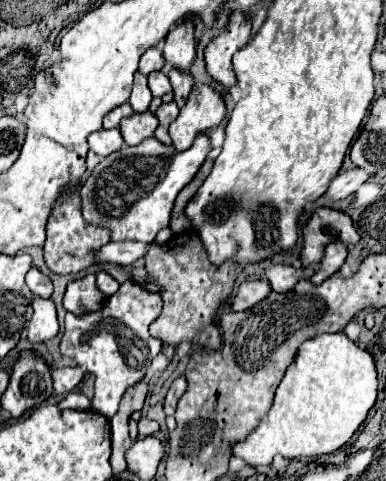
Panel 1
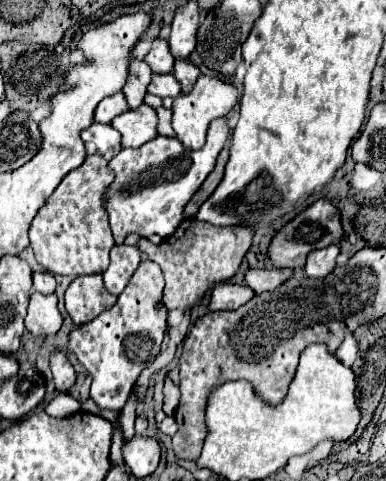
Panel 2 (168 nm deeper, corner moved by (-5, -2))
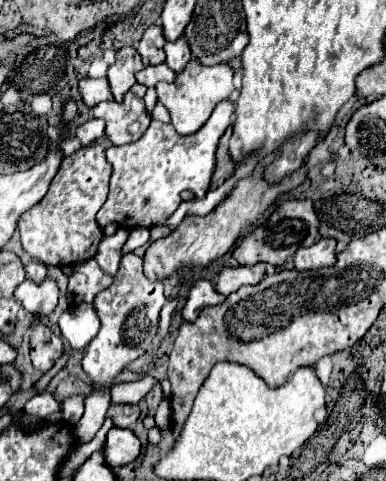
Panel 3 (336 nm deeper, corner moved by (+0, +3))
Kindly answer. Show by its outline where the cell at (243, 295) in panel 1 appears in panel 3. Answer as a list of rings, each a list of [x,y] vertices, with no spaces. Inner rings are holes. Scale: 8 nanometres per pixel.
[[[200,279],[196,281],[196,285],[190,289],[188,293],[188,301],[182,309],[182,315],[186,321],[196,321],[198,313],[204,309],[204,307],[210,307],[210,305],[218,305],[218,303],[224,303],[224,295],[216,293],[216,287],[212,281],[208,279]]]

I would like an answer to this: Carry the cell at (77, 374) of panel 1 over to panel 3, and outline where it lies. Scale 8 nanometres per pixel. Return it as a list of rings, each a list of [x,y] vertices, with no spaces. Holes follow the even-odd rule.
[[[38,323],[30,337],[32,365],[36,369],[40,369],[42,373],[46,373],[56,365],[56,361],[62,357],[62,353],[64,353],[64,341],[58,335],[54,335],[48,327]]]

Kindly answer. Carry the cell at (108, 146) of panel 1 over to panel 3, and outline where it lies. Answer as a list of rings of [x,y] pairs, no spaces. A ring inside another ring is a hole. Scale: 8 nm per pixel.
[[[90,119],[84,125],[76,129],[76,137],[82,141],[82,145],[90,145],[104,137],[104,121],[102,119]]]

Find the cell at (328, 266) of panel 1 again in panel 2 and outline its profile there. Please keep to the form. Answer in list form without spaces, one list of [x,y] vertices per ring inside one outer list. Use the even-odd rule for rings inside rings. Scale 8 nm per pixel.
[[[331,244],[331,246],[327,246],[327,248],[309,252],[307,262],[305,262],[305,268],[303,268],[305,276],[325,278],[327,274],[331,274],[333,268],[337,266],[337,264],[335,264],[337,254],[339,254],[339,246],[337,246],[337,244]]]

